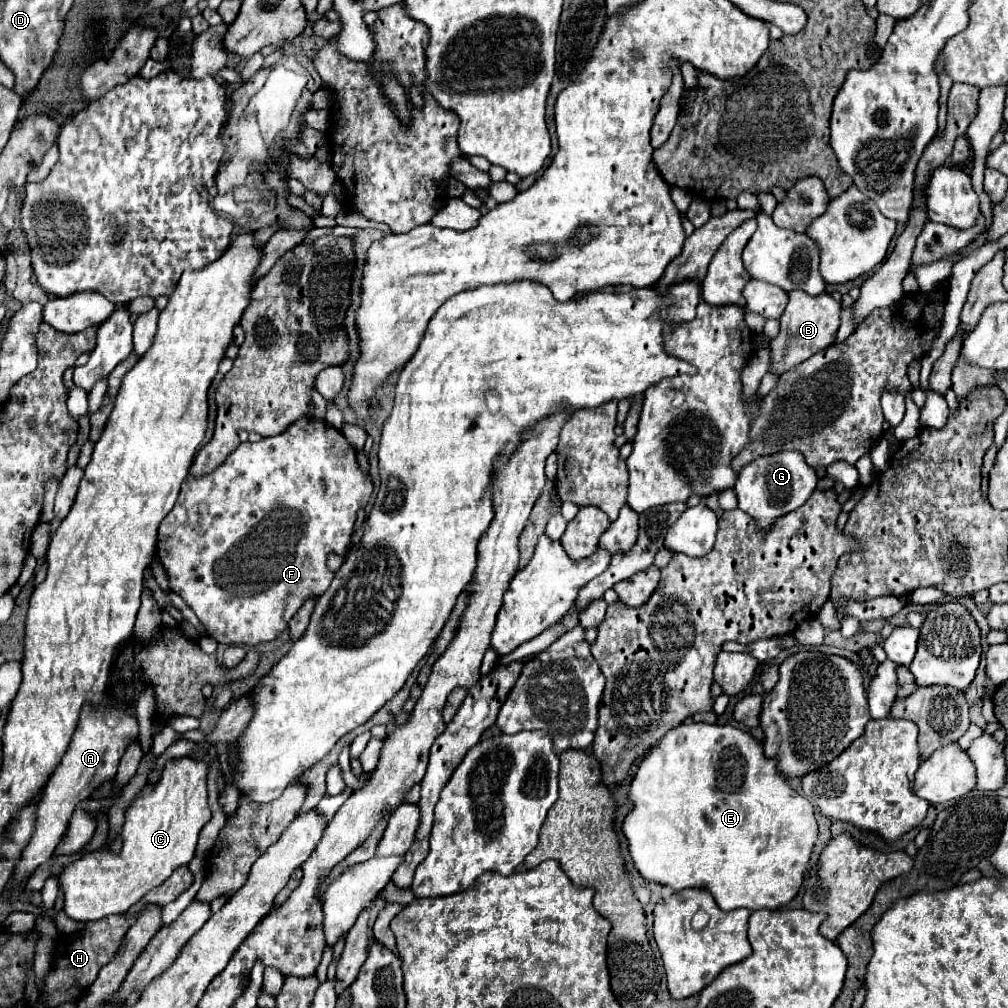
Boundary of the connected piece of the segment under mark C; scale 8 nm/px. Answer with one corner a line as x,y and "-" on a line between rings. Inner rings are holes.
191,756
171,758
159,780
147,782
133,798
133,804
127,806
125,824
121,828
121,850
113,852
109,846
101,846
63,868
59,876
63,912
75,922
123,914
129,906
139,902
143,894
167,880
175,868
189,864
199,832
211,818
205,782
207,764
203,760

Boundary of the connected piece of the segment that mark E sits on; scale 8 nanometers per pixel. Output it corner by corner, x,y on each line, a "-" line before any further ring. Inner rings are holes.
683,722
683,724
679,724
677,728
669,730
655,746
651,746
643,754
641,764
639,764
639,768
637,768
631,784
629,784
627,802
631,804
631,808
629,808
629,812
623,820
623,834
627,838
629,854
633,858
633,864
647,882
657,882
657,884
669,886
675,892
683,890
683,888
701,888
701,890
711,892
711,896
715,898
715,902
721,910
747,908
751,912
761,910
761,908
775,910
779,906
785,906
799,892
801,882
803,882
805,866
809,862
813,844
817,840
817,822
815,822
813,806
807,798
793,792
793,788
787,784
787,780
775,770
775,760
767,758
763,754
761,744
749,732
745,732
741,728
735,728
735,726
705,724
705,722

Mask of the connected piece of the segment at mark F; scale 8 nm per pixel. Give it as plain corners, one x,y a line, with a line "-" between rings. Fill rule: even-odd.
303,416
303,418
295,420
285,432
281,432
277,436
267,436
267,438
261,438
259,442
243,442
211,474
207,474
203,478
187,478
181,486
181,492
179,492
179,498
177,498
173,510
167,514
167,518
159,526
157,556
169,574
171,590
175,594
179,594
189,604
189,608
205,624
211,638
215,638
221,644
243,644
243,646
251,648
251,646
257,646
261,642
269,642
269,640
275,640
277,636
281,636
281,632
287,628
289,620
299,610
299,606
309,596
323,594
329,588
329,584
333,580
333,572
327,568
325,558
331,552
341,554
341,556
345,554
347,544
351,540
351,534
353,534
357,514
361,508
367,506
371,494
373,494
373,480
367,472
361,470
361,466
357,462
357,450
345,440
345,436
337,428
327,424
325,420
-
227,550
231,550
231,590
227,590
227,586
223,586
223,582
219,582
219,570
215,570
215,566
219,566
219,562
223,562
223,558
227,558

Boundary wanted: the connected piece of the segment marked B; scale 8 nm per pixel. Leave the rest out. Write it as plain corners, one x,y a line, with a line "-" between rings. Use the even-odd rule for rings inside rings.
793,290
789,292
789,304
779,320
781,332
777,338
771,340
771,372
775,374
787,372
789,368
807,360
811,354
835,342
835,334
841,324
841,304
831,294
825,292
811,296
803,290

